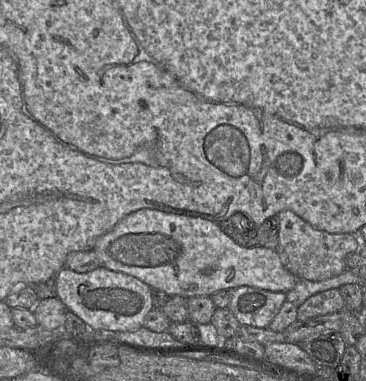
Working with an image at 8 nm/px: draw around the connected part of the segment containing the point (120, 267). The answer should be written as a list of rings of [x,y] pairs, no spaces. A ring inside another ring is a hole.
[[[145,208],[130,213],[119,221],[112,230],[100,236],[95,241],[92,250],[97,254],[101,266],[133,276],[152,289],[164,291],[170,297],[210,297],[221,290],[234,290],[241,286],[287,293],[298,280],[285,268],[275,249],[261,245],[246,248],[225,234],[218,223],[155,209]]]

